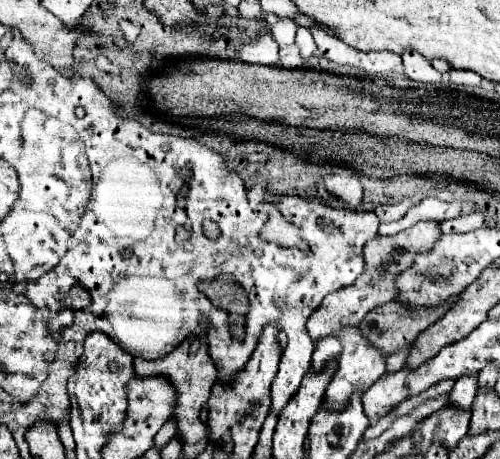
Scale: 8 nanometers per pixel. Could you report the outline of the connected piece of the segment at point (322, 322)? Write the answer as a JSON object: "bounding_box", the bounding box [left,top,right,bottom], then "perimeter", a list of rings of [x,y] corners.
{"bounding_box":[305,222,441,344],"perimeter":[[[419,222],[413,228],[403,230],[399,234],[369,240],[363,248],[365,272],[357,278],[357,282],[353,286],[341,288],[341,290],[329,294],[321,302],[321,306],[315,310],[315,314],[311,314],[311,318],[307,320],[307,326],[305,326],[309,338],[317,344],[325,336],[337,336],[339,330],[343,330],[345,326],[359,326],[359,322],[365,318],[365,314],[371,312],[373,308],[395,300],[395,292],[397,292],[395,276],[401,274],[407,266],[411,266],[415,254],[429,250],[439,236],[441,236],[441,232],[439,232],[437,222]]]}

